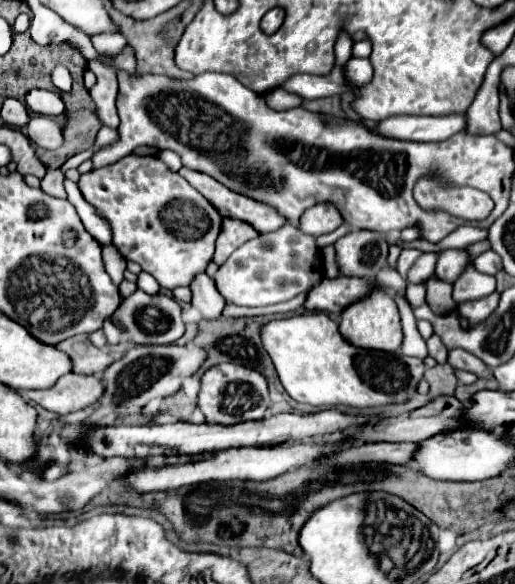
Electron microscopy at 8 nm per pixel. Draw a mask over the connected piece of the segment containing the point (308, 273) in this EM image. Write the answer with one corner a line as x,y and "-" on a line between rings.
285,225
279,231
263,233
251,243
245,243
219,267
215,275
215,287
227,303
245,307
265,307
271,303
289,301
295,295
309,291
315,283
323,279
321,251
315,239
301,233
293,225

